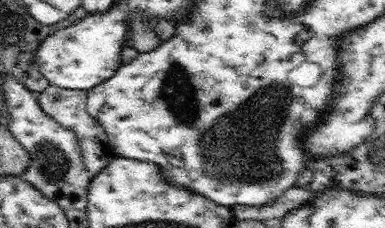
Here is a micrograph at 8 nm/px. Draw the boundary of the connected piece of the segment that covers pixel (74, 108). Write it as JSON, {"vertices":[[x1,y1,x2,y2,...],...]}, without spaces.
{"vertices":[[49,85,42,93,36,93,35,96,41,109,58,121,61,125,72,129,82,147,83,163,90,173,91,178,94,178,102,169,108,166,108,163,116,158,118,154,113,153,111,144,108,140,105,128,86,110,87,90,64,89]]}

